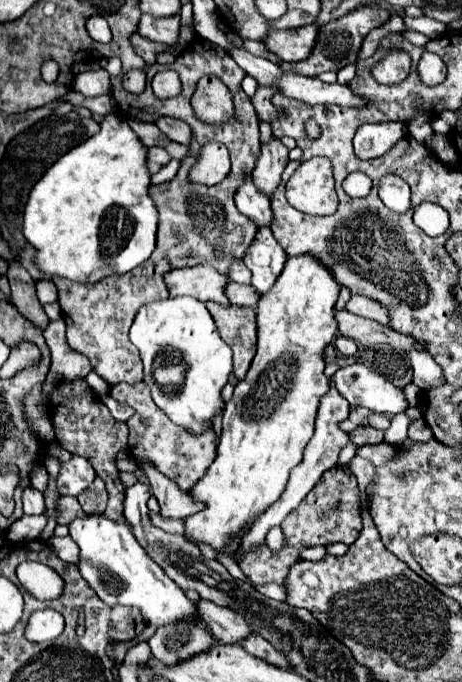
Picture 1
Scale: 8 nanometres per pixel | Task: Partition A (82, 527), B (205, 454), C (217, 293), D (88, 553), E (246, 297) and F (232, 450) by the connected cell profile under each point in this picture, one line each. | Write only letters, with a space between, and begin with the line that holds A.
A D
B
C
E
F

